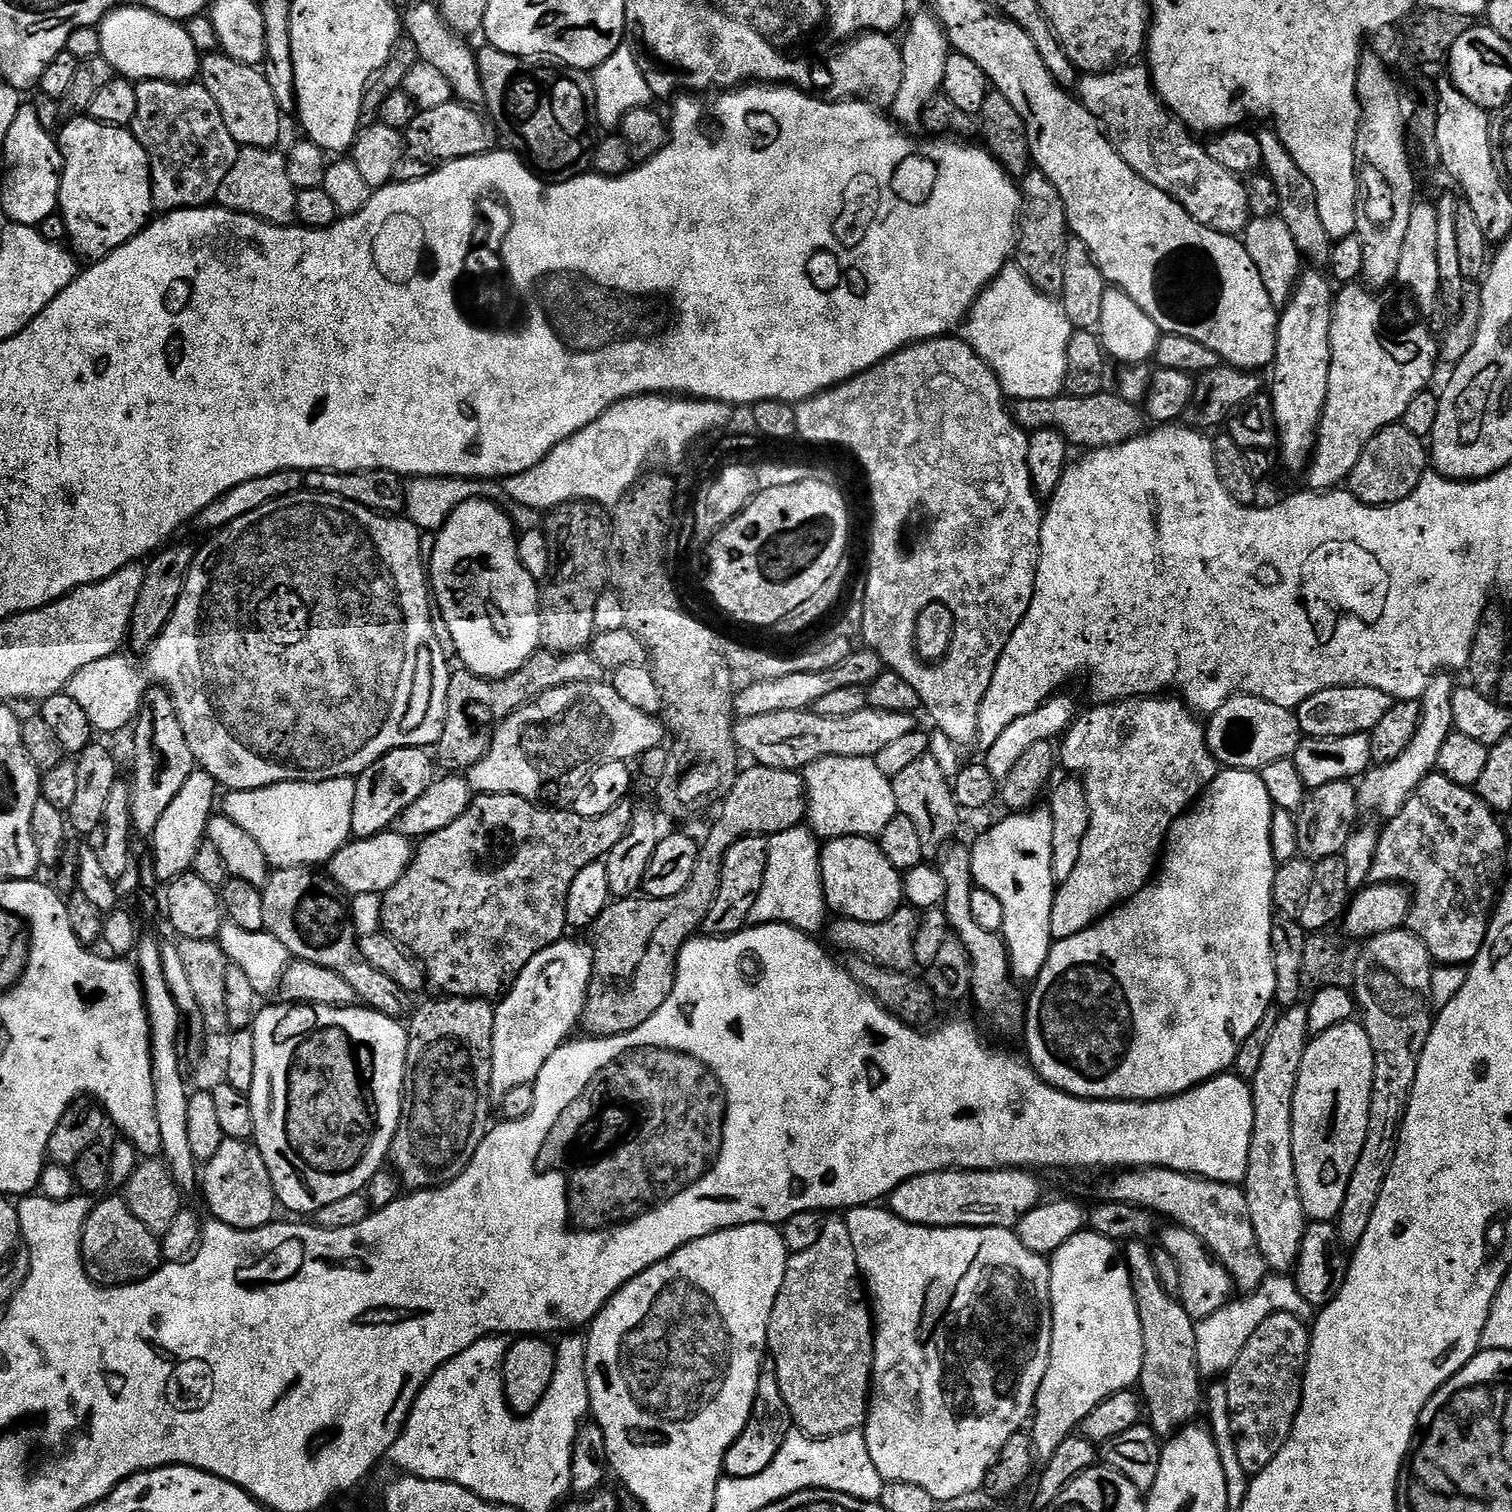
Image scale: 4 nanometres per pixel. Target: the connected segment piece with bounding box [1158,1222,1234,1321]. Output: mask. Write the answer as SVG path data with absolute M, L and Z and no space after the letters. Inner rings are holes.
M1172 1222L1167 1225L1169 1228L1161 1227L1158 1232L1159 1247L1166 1250L1166 1254L1174 1257L1174 1262L1178 1265L1178 1284L1180 1290L1178 1299L1180 1305L1190 1314L1190 1318L1195 1321L1209 1318L1215 1311L1220 1310L1228 1304L1234 1296L1234 1285L1232 1275L1222 1266L1222 1262L1216 1259L1216 1256L1194 1234L1194 1230L1182 1228L1179 1224ZM1164 1228L1164 1229L1163 1229Z

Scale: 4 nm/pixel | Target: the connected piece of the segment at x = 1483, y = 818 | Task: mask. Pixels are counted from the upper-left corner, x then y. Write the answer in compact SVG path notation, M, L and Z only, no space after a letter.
M1439 774L1428 776L1418 786L1418 790L1402 806L1402 810L1383 825L1378 853L1378 876L1384 882L1399 882L1414 889L1414 914L1408 917L1407 931L1413 932L1430 950L1433 961L1437 965L1458 964L1471 965L1476 955L1482 950L1488 933L1488 923L1492 920L1492 913L1498 904L1498 889L1501 887L1504 876L1504 859L1508 856L1508 840L1504 837L1504 828L1499 824L1497 813L1491 810L1486 802L1480 800L1476 792L1470 788L1458 786L1458 782L1450 782L1450 778Z

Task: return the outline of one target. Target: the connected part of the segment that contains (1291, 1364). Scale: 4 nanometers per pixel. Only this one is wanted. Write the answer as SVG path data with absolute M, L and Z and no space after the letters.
M1275 1312L1254 1331L1226 1373L1229 1412L1239 1463L1249 1477L1256 1476L1286 1446L1304 1393L1310 1328L1294 1314Z

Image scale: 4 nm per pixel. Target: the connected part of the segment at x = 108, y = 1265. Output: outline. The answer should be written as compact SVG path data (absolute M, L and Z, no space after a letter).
M105 1195L101 1204L92 1208L92 1213L82 1220L80 1253L84 1255L84 1269L93 1282L101 1286L123 1286L156 1275L162 1267L160 1240L130 1210L123 1195Z

